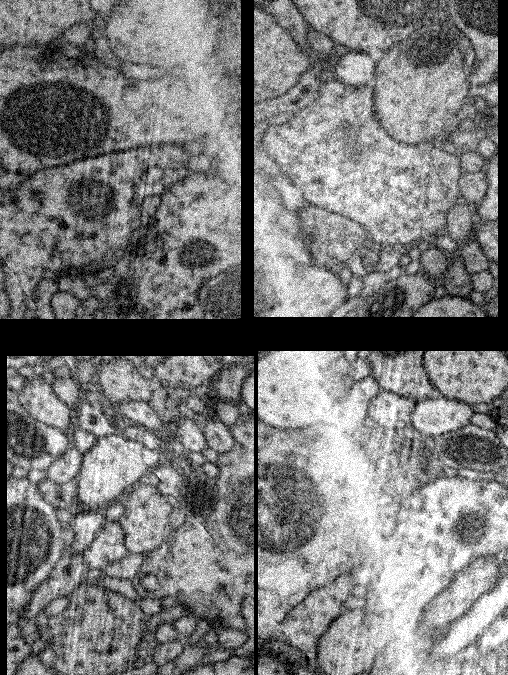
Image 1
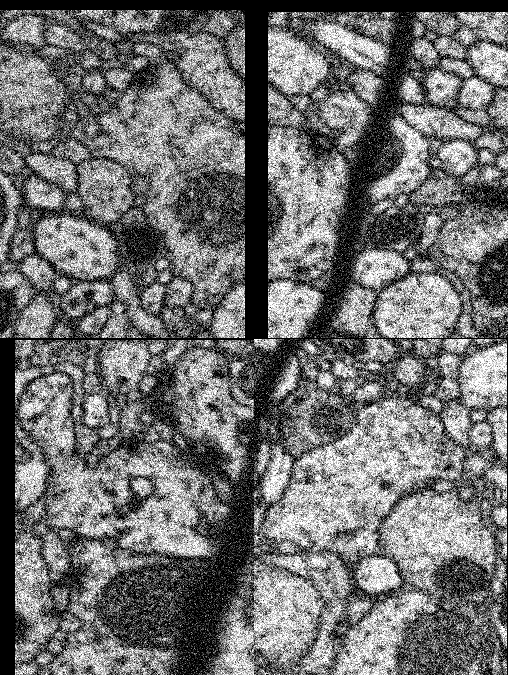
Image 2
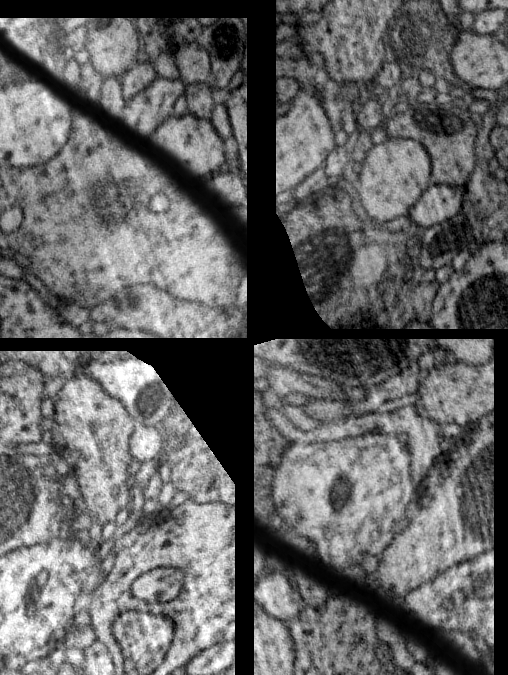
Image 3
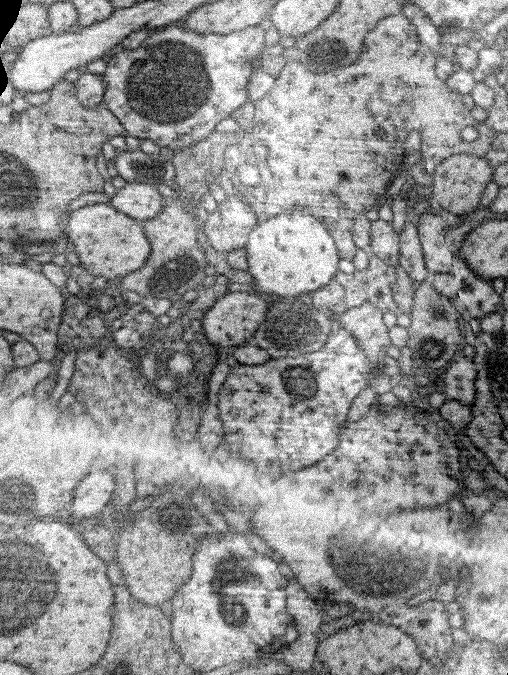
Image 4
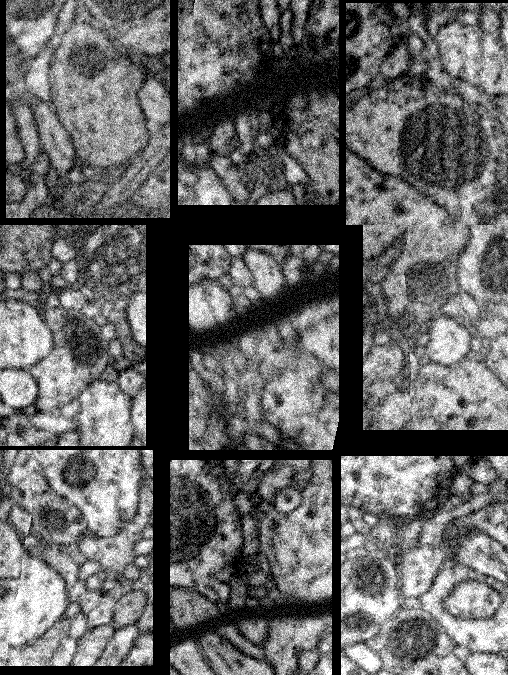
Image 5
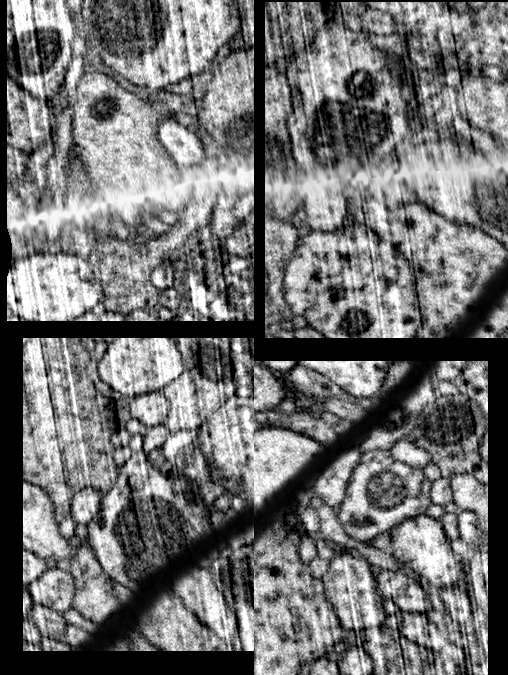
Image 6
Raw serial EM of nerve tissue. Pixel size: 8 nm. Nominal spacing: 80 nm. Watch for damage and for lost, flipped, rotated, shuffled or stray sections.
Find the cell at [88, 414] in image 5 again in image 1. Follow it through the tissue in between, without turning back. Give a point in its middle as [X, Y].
[354, 404]

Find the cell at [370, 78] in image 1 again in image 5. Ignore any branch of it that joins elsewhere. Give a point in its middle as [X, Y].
[154, 101]

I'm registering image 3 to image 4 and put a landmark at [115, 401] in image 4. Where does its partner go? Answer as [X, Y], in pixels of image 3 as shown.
[356, 12]

